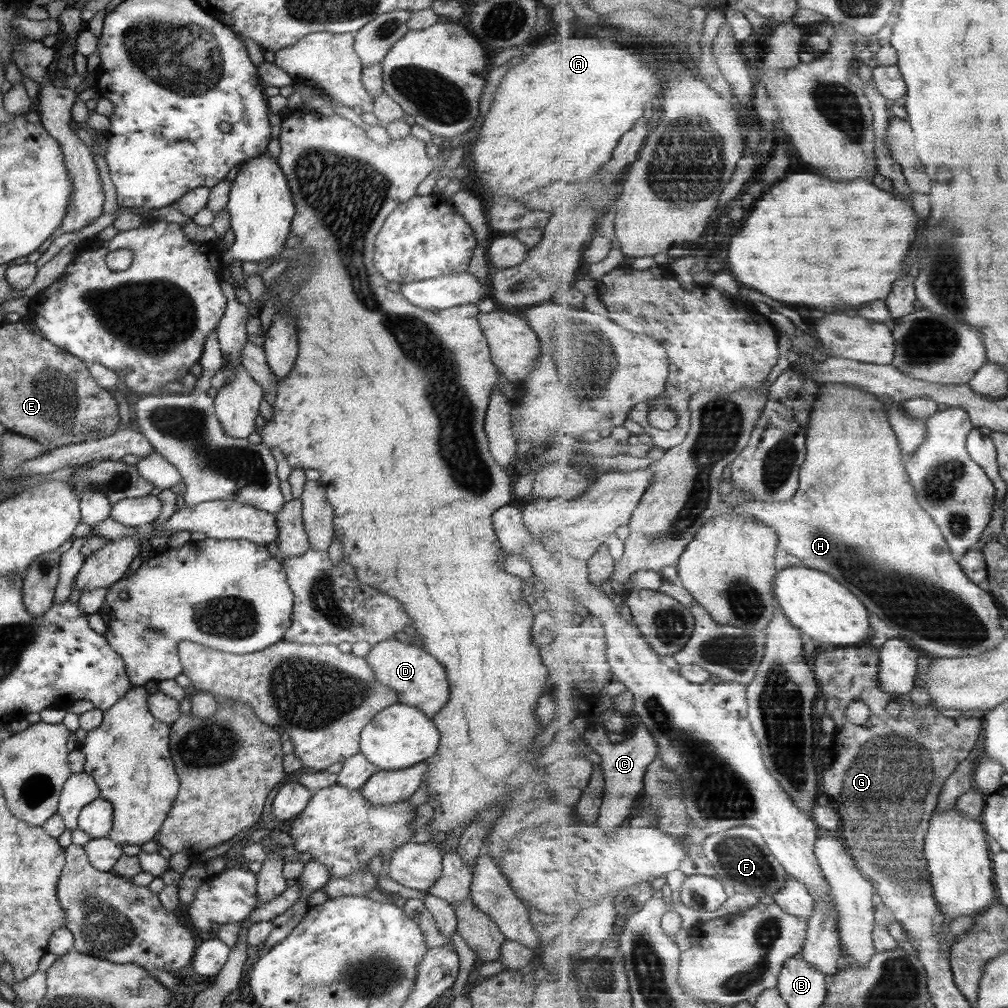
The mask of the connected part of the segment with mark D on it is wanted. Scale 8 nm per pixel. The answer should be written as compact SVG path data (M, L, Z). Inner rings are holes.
M396 638L383 640L370 647L365 660L374 672L377 682L397 692L397 701L414 706L427 718L433 718L449 699L449 683L441 663L420 647Z

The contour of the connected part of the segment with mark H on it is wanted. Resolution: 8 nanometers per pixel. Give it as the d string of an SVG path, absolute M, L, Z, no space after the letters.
M822 383L820 396L817 397L813 409L811 422L809 422L808 453L806 454L804 466L801 468L800 489L797 491L796 496L787 502L779 502L779 504L753 500L743 501L733 508L729 507L729 509L734 510L736 514L750 514L756 520L772 526L779 535L780 549L789 552L789 554L797 555L797 558L801 558L801 562L805 566L825 570L827 574L833 574L833 578L837 578L837 582L845 582L845 586L849 586L849 590L853 590L853 594L857 594L857 598L861 598L861 602L865 602L865 606L869 606L871 612L875 612L879 618L883 618L891 628L899 630L901 639L907 641L918 651L929 652L929 654L939 658L957 658L979 656L999 646L1005 640L1007 634L1001 628L1001 618L1003 617L1001 608L997 606L997 600L991 597L988 588L973 582L969 575L965 574L964 567L960 565L958 560L953 558L940 526L937 526L932 515L920 505L916 489L912 485L912 480L904 464L907 456L901 451L902 448L899 446L897 434L895 434L895 430L889 422L887 412L885 412L885 404L880 402L880 399L877 400L876 394L871 394L869 391L855 385L849 383Z

